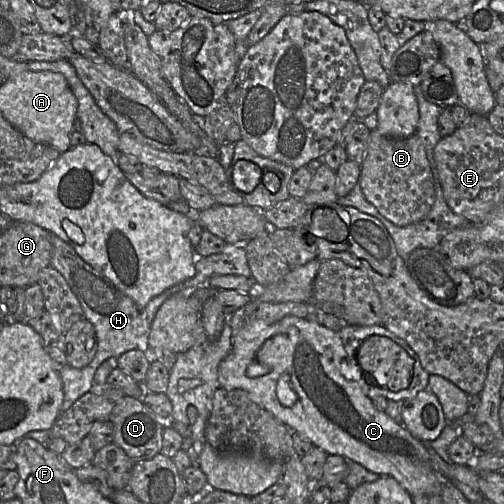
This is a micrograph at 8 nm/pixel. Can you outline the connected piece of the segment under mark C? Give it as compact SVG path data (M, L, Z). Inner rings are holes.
M286 316L273 324L255 321L232 336L231 350L218 368L218 381L220 387L226 390L245 391L250 399L262 405L279 422L328 455L351 459L380 476L389 475L411 496L441 494L445 481L448 480L436 472L430 463L429 448L426 444L430 442L414 438L401 421L377 410L358 382L344 378L340 365L345 357L346 351L338 332L317 322L295 316ZM284 374L289 376L298 397L292 407L283 406L276 395L277 381Z

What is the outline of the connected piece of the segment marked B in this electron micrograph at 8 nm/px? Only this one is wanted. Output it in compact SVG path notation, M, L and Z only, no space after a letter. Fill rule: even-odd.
M372 130L358 183L365 198L380 214L400 227L423 220L435 202L432 170L417 133L407 138L393 138Z

